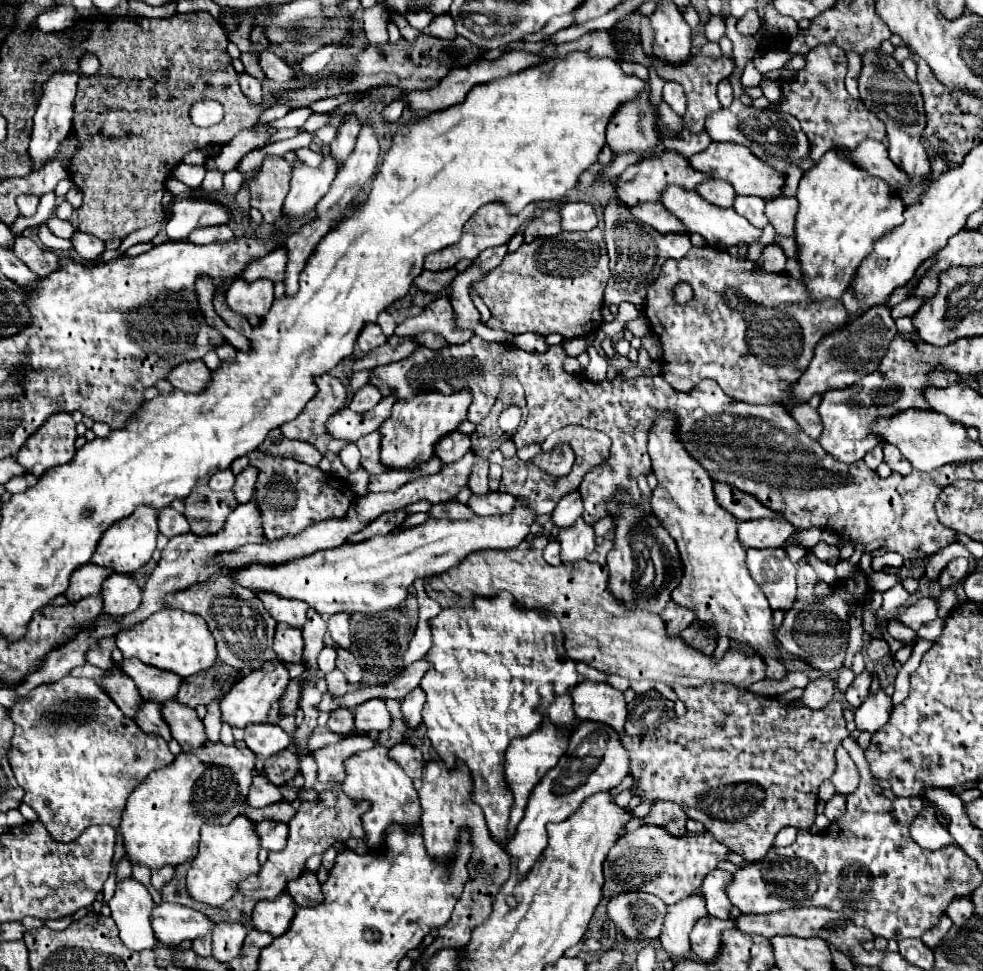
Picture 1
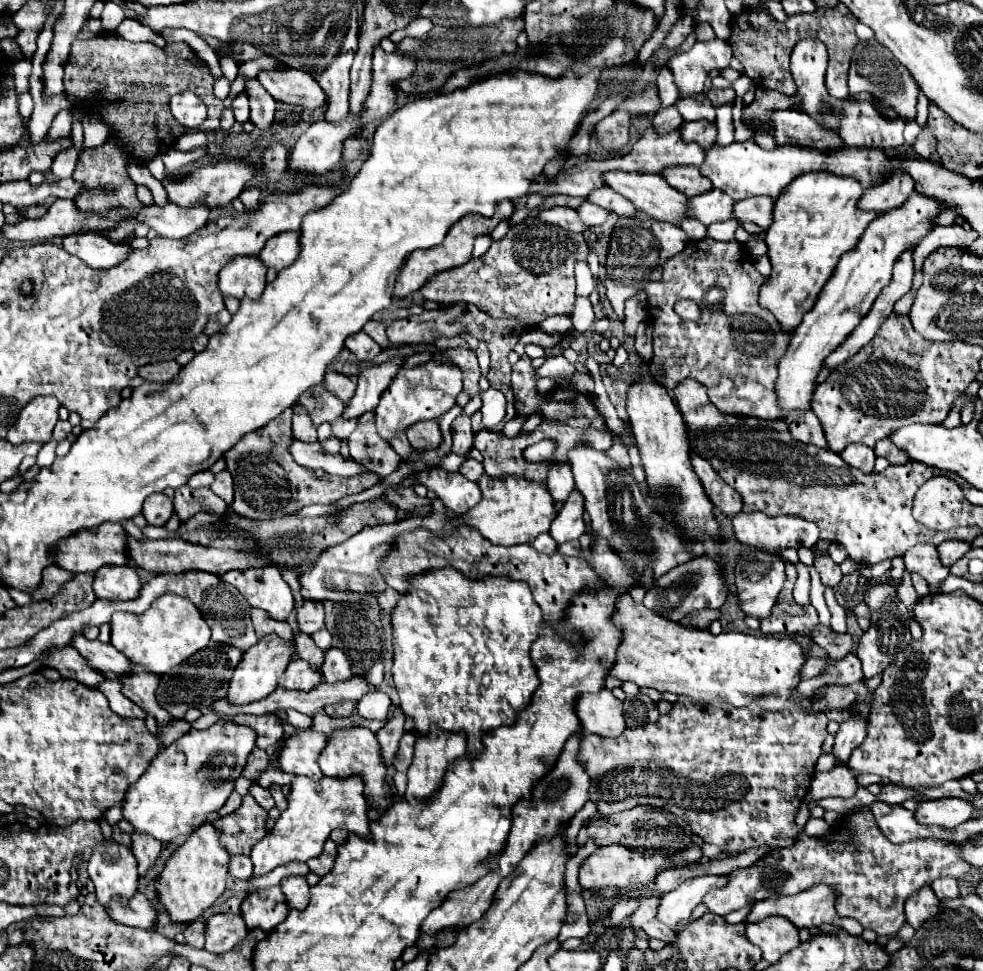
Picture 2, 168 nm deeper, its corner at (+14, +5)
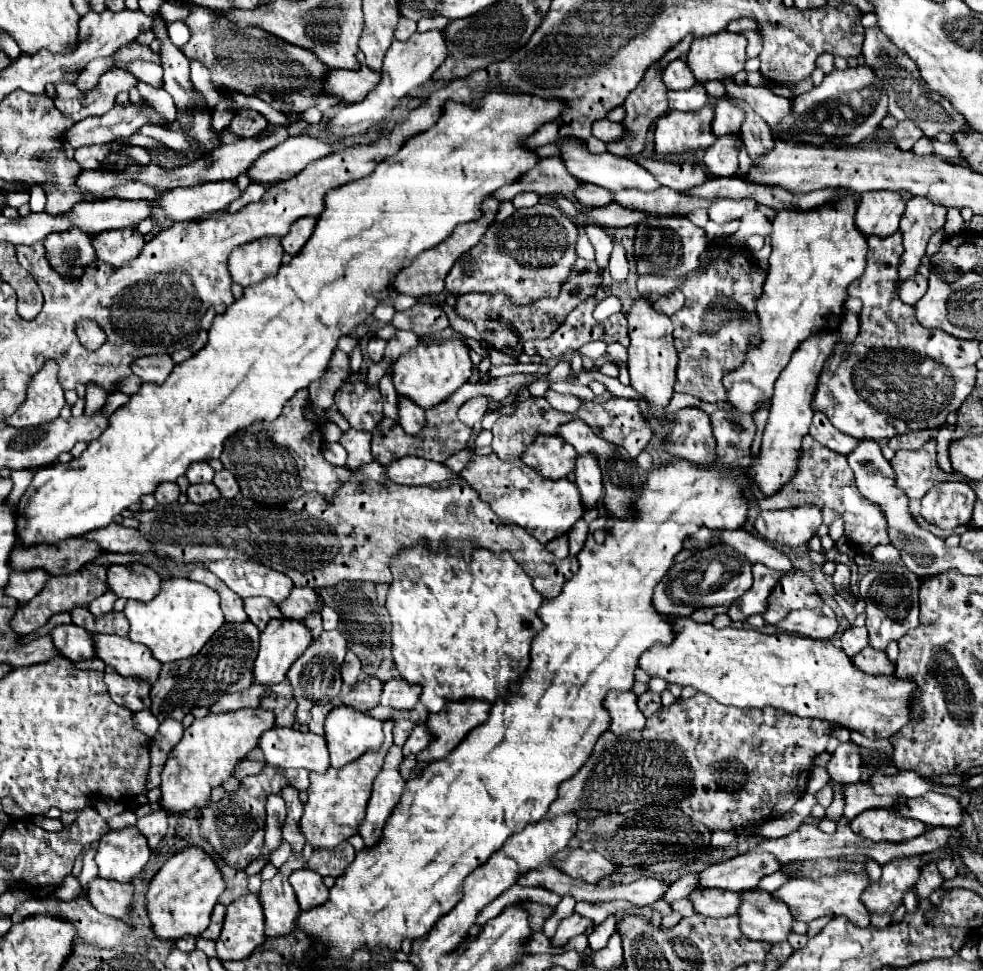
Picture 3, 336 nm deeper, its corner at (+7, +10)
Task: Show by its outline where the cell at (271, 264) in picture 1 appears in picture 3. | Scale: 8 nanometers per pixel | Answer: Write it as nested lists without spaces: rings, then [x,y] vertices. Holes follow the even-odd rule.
[[[301,217],[299,221],[295,221],[295,225],[291,225],[291,231],[287,233],[287,237],[281,239],[285,253],[289,253],[289,255],[299,253],[299,249],[307,243],[307,239],[313,233],[315,221],[317,221],[317,217]]]

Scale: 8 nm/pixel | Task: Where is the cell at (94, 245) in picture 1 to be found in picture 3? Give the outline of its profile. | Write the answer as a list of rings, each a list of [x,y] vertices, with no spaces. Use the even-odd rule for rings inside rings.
[[[115,229],[93,235],[91,245],[95,247],[99,261],[121,267],[123,263],[135,259],[141,253],[145,239],[137,229]]]

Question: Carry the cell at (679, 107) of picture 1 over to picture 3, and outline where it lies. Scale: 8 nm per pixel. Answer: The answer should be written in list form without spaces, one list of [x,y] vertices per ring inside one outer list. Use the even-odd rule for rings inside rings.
[[[675,59],[671,61],[665,71],[663,71],[663,83],[667,85],[667,89],[691,89],[691,85],[695,85],[695,77],[693,73],[687,69],[683,59]]]

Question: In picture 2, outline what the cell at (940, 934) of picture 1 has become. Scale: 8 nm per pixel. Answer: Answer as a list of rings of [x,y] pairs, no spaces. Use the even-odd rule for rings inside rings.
[[[924,886],[924,890],[918,890],[908,898],[906,902],[906,922],[914,928],[920,928],[928,918],[938,914],[938,898],[932,894],[930,886]]]

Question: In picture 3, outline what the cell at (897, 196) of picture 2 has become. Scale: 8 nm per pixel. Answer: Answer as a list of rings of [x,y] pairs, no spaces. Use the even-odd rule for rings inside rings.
[[[875,191],[859,195],[859,211],[855,225],[867,235],[889,237],[899,229],[899,219],[913,195],[907,191]]]

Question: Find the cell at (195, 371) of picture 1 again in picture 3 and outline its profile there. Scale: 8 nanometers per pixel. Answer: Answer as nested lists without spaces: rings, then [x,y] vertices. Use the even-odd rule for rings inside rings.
[[[149,355],[149,357],[139,357],[133,361],[131,369],[141,381],[151,381],[151,383],[163,383],[169,373],[173,371],[175,363],[169,355]]]

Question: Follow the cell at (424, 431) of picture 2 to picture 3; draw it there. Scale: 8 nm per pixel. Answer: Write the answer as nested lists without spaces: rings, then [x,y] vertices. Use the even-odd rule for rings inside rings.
[[[399,397],[399,423],[409,435],[417,435],[425,427],[425,411],[417,405],[411,405],[411,401],[403,401]]]

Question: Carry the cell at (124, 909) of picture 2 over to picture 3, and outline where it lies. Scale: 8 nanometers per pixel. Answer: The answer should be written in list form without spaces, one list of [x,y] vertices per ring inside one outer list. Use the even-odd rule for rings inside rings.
[[[93,879],[89,883],[87,899],[91,905],[109,917],[115,919],[129,919],[133,913],[133,885],[127,883],[115,883],[115,881],[103,881],[103,879]]]

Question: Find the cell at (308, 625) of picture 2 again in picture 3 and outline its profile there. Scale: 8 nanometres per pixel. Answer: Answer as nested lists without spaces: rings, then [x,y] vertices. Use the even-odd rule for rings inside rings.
[[[293,587],[291,597],[283,601],[283,605],[279,605],[281,613],[287,619],[295,621],[303,621],[309,613],[317,611],[317,607],[319,607],[319,593],[309,587]]]

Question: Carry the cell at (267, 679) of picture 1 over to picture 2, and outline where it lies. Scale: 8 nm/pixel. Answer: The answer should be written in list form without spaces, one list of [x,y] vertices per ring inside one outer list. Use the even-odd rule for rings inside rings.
[[[268,634],[260,638],[256,646],[244,652],[240,664],[236,666],[232,682],[230,682],[230,690],[228,690],[228,700],[232,704],[250,704],[250,702],[266,698],[270,692],[278,688],[278,680],[290,662],[292,662],[292,642],[290,640],[280,640],[276,634]]]

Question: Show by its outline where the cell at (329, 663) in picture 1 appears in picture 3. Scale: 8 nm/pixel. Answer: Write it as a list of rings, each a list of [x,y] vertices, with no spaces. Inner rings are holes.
[[[325,605],[323,611],[321,611],[321,615],[323,615],[323,629],[325,629],[325,631],[337,629],[337,625],[339,625],[339,615],[337,615],[335,609],[331,609],[331,607]]]

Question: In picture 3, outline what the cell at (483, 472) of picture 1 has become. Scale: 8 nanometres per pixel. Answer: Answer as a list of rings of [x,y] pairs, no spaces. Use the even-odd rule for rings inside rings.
[[[475,397],[473,401],[467,401],[467,403],[463,403],[459,407],[459,419],[465,425],[473,427],[475,423],[481,421],[481,417],[485,415],[485,411],[487,411],[487,399],[485,397]]]

